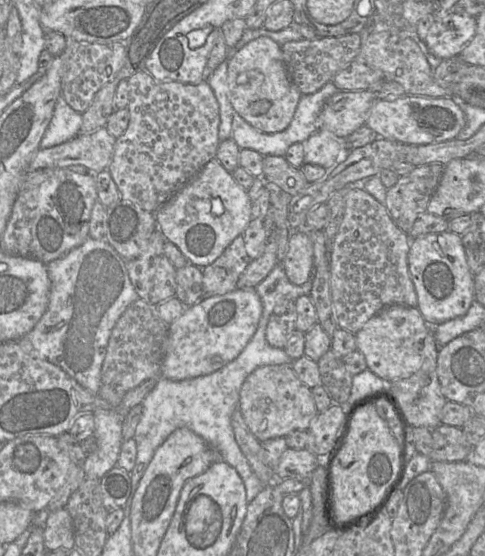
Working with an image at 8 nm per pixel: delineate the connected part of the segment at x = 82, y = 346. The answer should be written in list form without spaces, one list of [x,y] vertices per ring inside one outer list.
[[[88,237],[83,244],[46,266],[50,279],[46,311],[35,327],[17,342],[31,355],[58,366],[83,388],[98,394],[101,386],[102,364],[111,331],[127,307],[139,298],[130,281],[126,260],[106,240]]]

